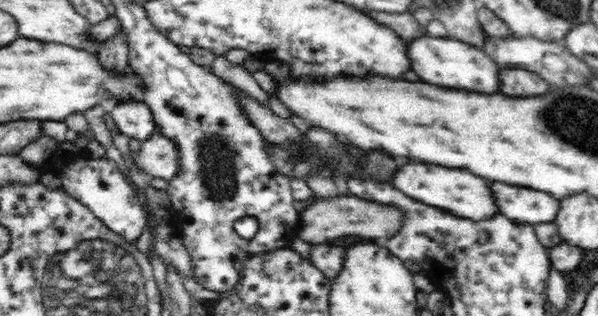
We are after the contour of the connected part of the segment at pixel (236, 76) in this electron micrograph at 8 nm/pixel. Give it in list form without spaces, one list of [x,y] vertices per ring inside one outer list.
[[[225,55],[216,56],[209,69],[213,69],[216,76],[241,89],[245,95],[265,105],[268,103],[268,94],[257,84],[253,76],[242,65],[229,62]]]

